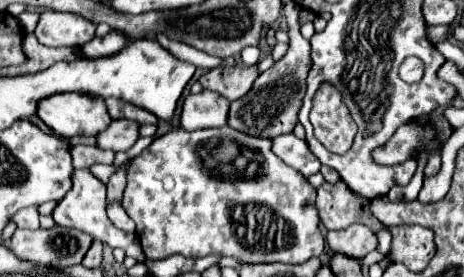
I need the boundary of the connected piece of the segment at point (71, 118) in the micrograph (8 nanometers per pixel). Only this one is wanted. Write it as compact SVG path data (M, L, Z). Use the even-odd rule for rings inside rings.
M57 93L45 97L39 103L37 115L61 137L97 135L111 123L105 101L87 93Z

